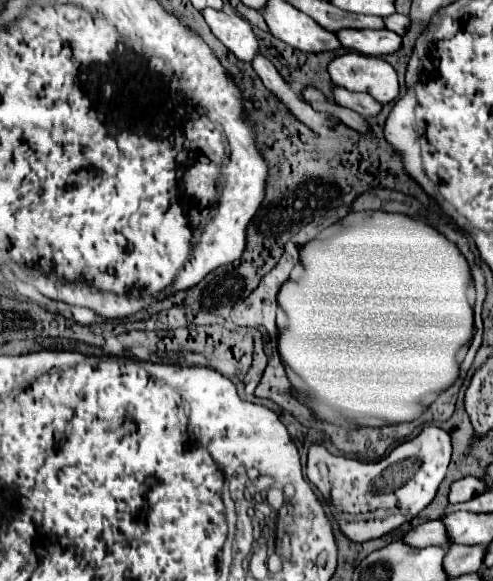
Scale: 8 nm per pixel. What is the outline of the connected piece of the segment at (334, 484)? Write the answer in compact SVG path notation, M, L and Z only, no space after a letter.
M425 426L423 432L397 446L387 458L361 462L345 456L333 456L315 444L309 450L307 478L323 494L323 482L329 482L329 510L339 530L351 542L367 542L389 534L415 518L437 494L451 456L451 438L437 426Z

